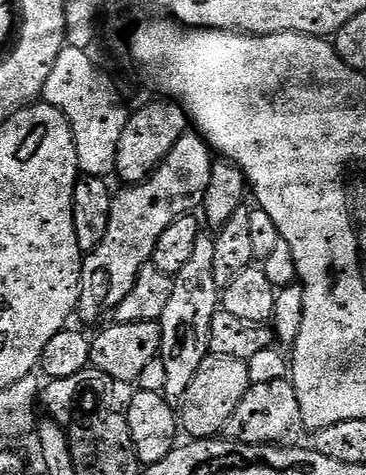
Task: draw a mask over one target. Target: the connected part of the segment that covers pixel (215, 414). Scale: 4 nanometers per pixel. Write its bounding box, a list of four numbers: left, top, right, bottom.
[180,355,252,439]

